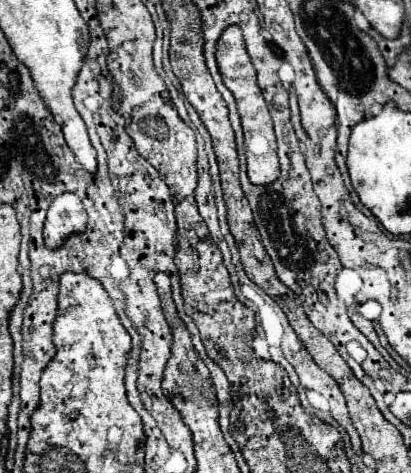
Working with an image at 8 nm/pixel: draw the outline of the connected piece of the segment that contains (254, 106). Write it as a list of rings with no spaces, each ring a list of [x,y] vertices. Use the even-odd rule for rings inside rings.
[[[229,26],[219,42],[217,42],[217,64],[219,72],[223,76],[225,86],[233,92],[237,100],[237,108],[241,114],[241,124],[245,132],[245,154],[247,154],[247,174],[253,184],[271,184],[279,176],[279,158],[277,158],[277,144],[275,144],[275,132],[273,132],[273,120],[269,116],[267,102],[257,86],[257,72],[251,64],[251,58],[245,50],[243,32],[239,26]]]

